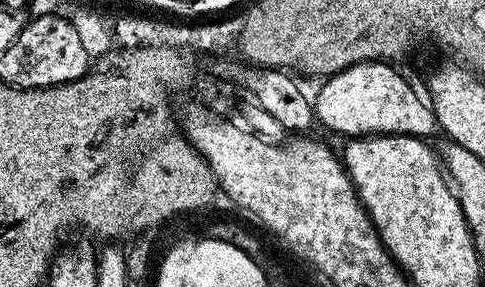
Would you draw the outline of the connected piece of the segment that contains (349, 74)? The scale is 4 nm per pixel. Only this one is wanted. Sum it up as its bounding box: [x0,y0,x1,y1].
[312,61,441,140]

